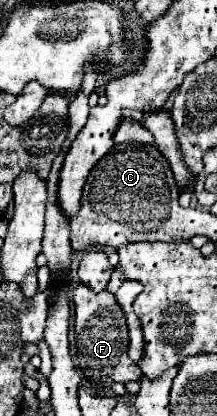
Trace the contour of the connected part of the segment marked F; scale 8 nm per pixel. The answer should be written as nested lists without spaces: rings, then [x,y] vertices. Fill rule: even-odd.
[[[78,286],[74,288],[74,306],[76,306],[76,358],[78,368],[82,370],[84,378],[96,388],[104,390],[116,382],[128,384],[132,380],[140,380],[142,372],[126,354],[128,350],[128,328],[120,306],[110,292],[92,292],[90,288]]]

